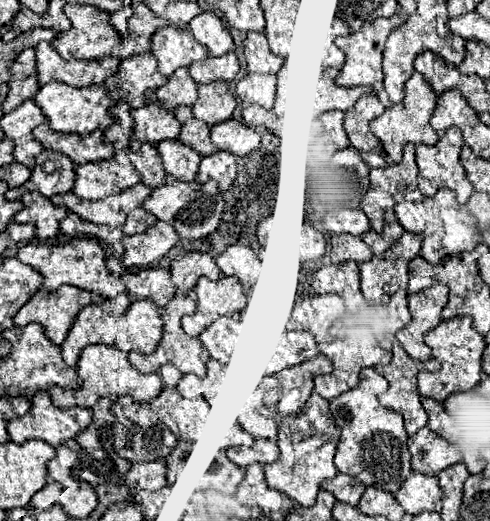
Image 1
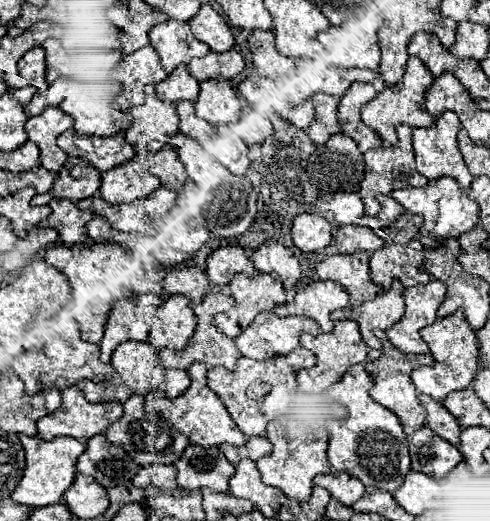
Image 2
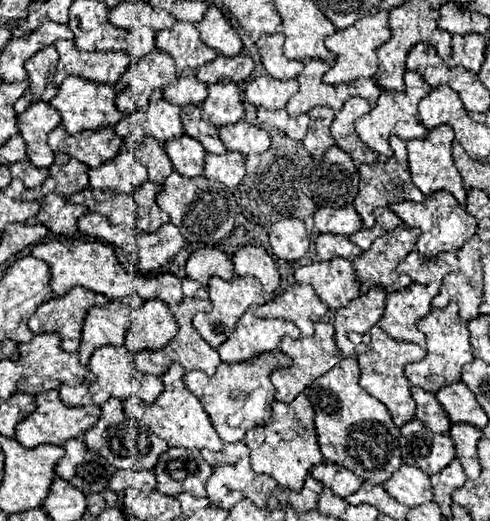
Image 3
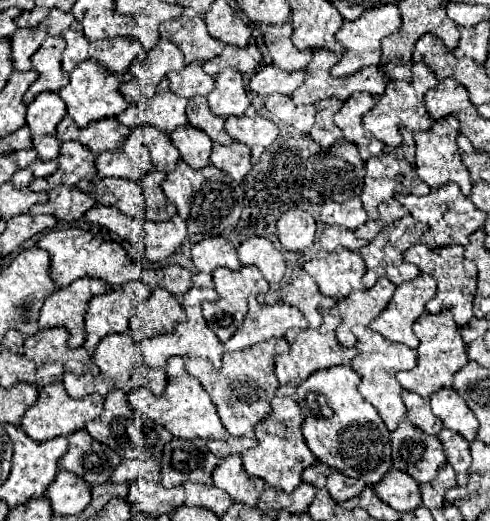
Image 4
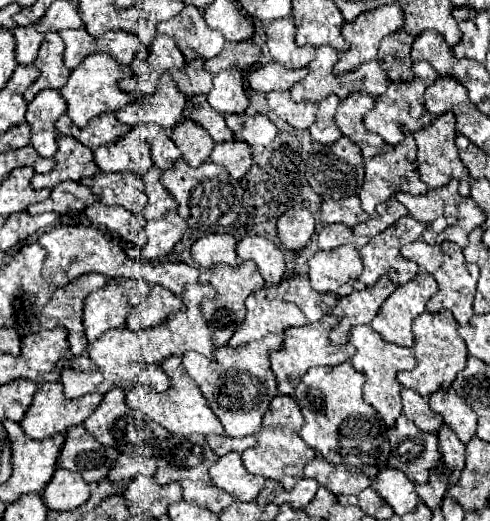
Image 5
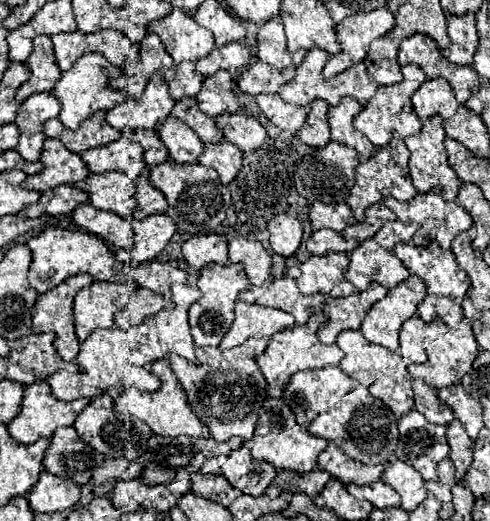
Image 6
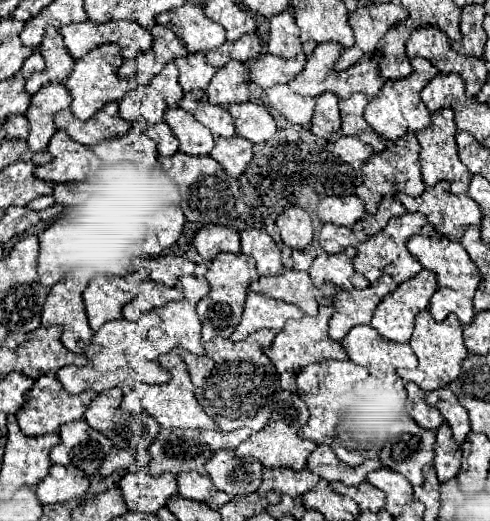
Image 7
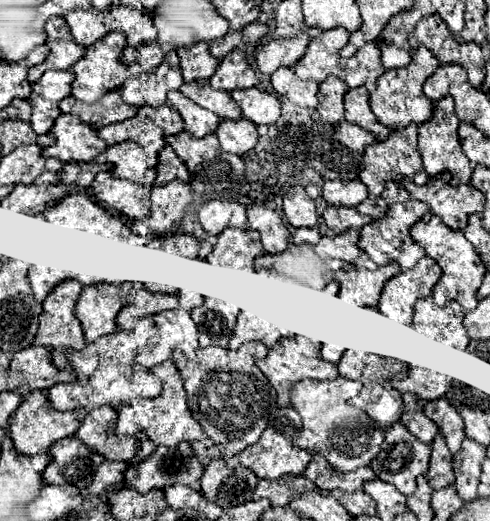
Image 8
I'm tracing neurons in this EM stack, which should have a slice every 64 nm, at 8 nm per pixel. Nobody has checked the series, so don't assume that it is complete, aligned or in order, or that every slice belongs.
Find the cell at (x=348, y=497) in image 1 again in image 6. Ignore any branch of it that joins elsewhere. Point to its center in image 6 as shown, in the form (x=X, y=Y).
(x=334, y=461)

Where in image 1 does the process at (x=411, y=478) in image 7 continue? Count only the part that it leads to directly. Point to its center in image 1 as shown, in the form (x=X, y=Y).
(x=430, y=455)

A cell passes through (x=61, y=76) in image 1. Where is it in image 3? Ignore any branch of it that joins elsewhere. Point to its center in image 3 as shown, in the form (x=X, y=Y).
(x=105, y=67)

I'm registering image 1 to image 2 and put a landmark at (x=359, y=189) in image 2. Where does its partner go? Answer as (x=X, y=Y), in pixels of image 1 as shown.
(x=363, y=204)

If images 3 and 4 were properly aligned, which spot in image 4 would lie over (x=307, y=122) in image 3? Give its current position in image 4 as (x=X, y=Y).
(x=314, y=115)

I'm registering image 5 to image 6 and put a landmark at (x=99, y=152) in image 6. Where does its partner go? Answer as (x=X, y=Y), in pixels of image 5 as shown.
(x=110, y=147)

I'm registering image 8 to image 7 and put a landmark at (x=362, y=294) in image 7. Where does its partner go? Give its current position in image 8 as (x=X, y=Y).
(x=368, y=276)

